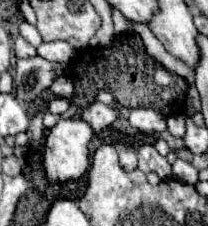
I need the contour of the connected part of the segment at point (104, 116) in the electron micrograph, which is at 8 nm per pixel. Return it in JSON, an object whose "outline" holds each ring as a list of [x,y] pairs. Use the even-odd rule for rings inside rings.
{"outline":[[[93,102],[91,106],[87,106],[87,108],[81,112],[81,118],[85,118],[95,132],[101,132],[103,128],[111,126],[111,124],[113,124],[121,114],[125,114],[125,112],[129,112],[129,108],[121,108],[121,106],[119,106],[119,110],[117,110],[117,108],[113,108],[113,106],[103,104],[103,102]]]}

